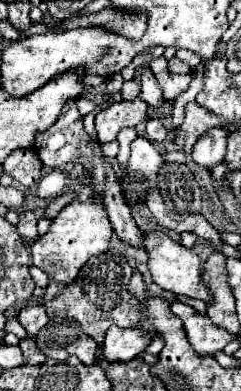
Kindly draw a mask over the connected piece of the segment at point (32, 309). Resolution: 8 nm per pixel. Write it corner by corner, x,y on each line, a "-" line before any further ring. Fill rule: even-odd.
28,305
18,313
18,319
30,335
36,335
48,323
48,315
42,305

